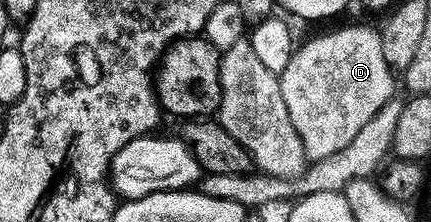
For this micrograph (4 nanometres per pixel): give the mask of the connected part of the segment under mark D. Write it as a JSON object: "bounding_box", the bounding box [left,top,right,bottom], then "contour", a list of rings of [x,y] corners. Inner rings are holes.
{"bounding_box":[279,24,395,161],"contour":[[[349,24],[323,36],[313,36],[293,53],[287,70],[279,73],[283,103],[291,114],[291,126],[303,142],[310,161],[327,158],[335,150],[343,150],[377,111],[394,99],[395,73],[383,58],[381,33],[376,27]]]}

